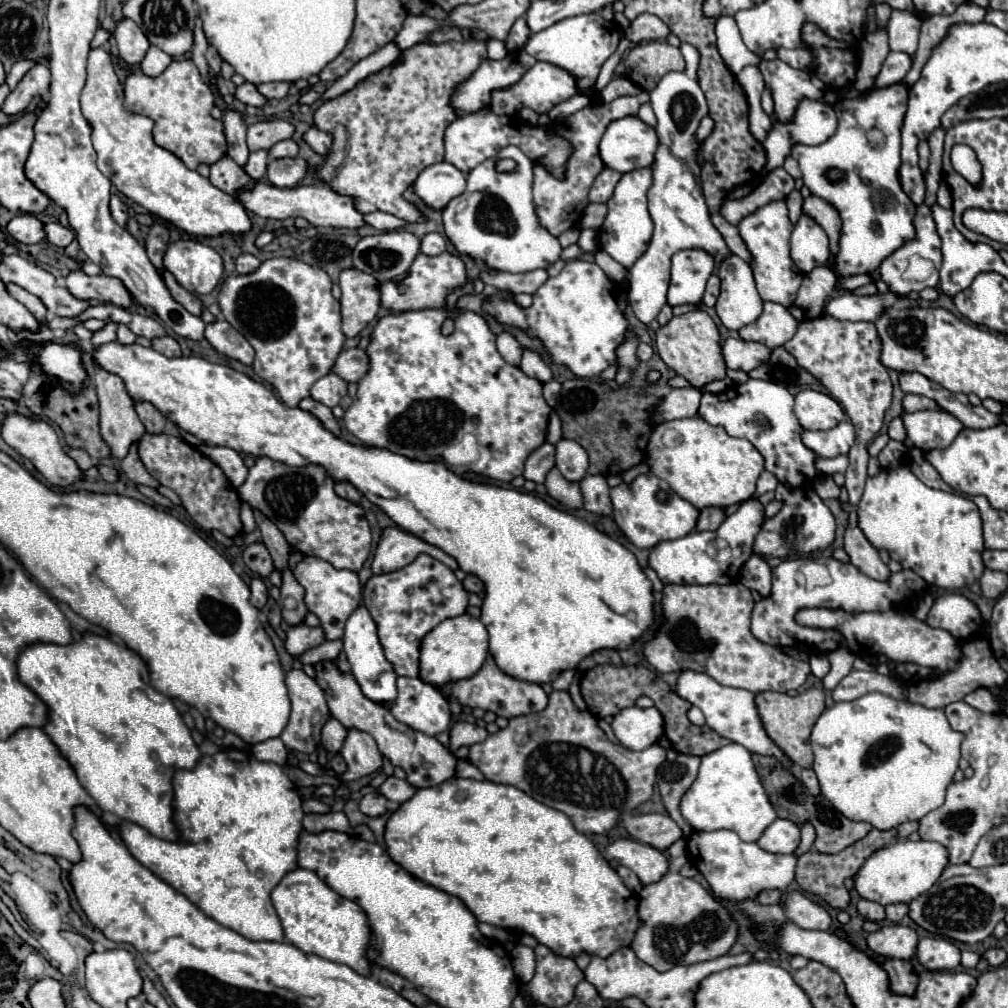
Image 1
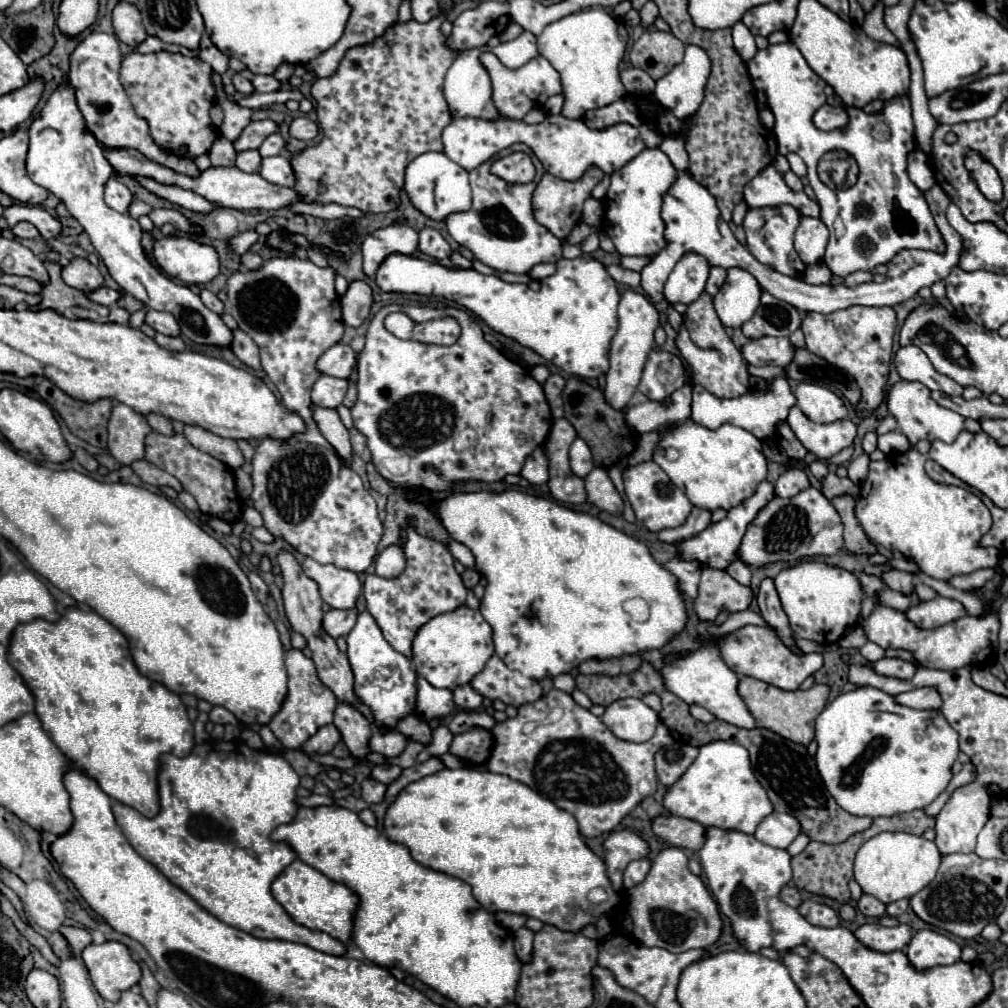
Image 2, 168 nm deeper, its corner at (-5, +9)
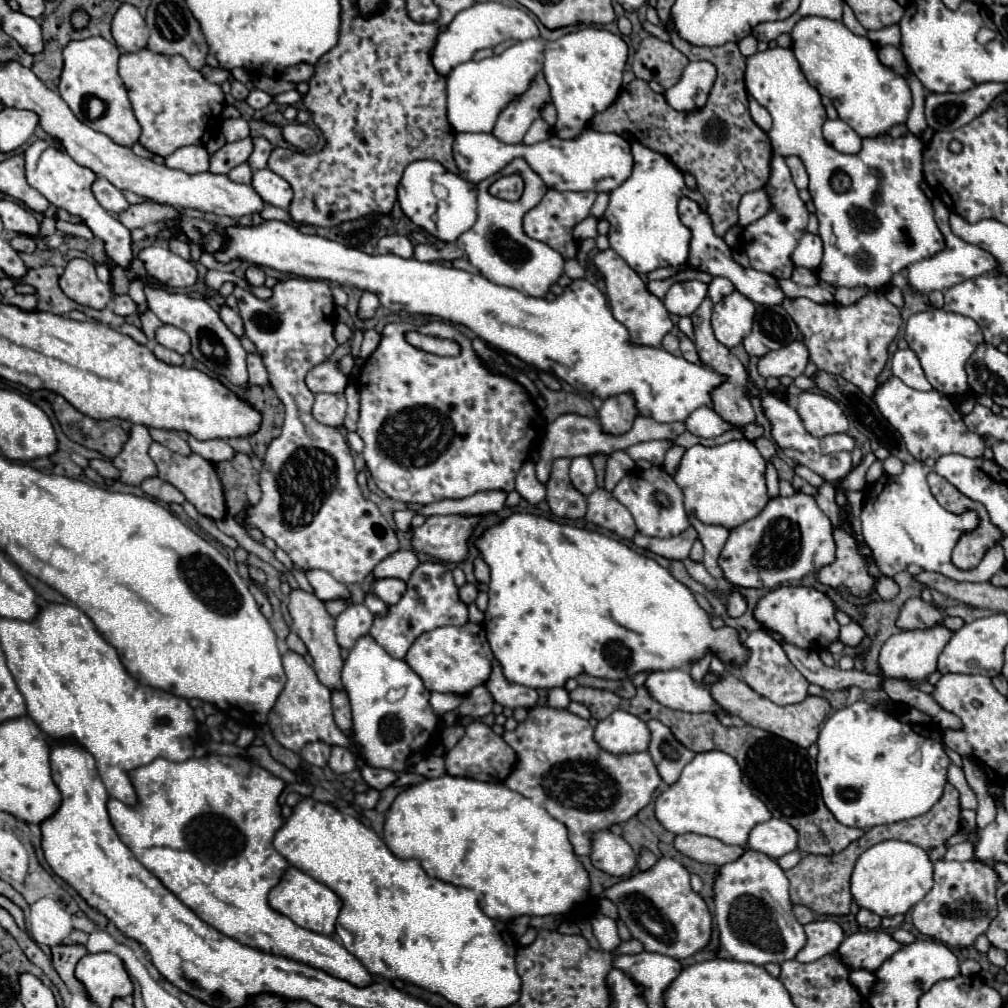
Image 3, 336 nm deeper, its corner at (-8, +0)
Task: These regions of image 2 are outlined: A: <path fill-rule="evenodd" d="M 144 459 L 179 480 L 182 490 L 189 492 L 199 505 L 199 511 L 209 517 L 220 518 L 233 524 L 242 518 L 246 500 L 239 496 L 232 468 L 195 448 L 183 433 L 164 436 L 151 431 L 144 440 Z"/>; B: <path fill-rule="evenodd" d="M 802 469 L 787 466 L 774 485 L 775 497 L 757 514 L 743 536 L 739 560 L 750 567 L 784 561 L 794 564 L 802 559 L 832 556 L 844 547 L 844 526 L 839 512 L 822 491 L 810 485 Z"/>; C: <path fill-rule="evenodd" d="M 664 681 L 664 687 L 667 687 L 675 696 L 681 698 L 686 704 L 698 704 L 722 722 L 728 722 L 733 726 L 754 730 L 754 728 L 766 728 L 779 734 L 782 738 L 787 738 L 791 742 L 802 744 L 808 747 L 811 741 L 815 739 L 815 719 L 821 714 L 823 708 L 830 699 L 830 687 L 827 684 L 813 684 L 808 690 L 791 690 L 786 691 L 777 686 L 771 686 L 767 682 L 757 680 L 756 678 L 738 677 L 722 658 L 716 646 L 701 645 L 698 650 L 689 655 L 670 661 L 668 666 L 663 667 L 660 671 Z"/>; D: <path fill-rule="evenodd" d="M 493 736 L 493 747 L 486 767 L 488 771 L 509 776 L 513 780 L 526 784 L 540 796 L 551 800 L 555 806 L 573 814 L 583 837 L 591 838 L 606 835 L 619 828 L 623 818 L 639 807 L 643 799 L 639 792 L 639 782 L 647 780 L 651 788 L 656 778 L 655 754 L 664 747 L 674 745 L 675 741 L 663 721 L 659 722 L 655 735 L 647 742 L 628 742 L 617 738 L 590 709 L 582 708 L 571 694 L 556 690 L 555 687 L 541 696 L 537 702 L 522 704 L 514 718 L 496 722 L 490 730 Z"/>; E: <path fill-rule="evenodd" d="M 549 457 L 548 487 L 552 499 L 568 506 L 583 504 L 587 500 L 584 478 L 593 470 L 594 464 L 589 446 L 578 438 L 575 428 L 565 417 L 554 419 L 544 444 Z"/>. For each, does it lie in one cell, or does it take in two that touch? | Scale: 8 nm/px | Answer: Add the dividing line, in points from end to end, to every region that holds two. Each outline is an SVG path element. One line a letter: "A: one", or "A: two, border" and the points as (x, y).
A: one
B: two, border (809, 484), (791, 497), (775, 496)
C: two, border (740, 677), (737, 691), (758, 726)
D: one
E: two, border (577, 436), (570, 443), (567, 458), (570, 469), (583, 479)

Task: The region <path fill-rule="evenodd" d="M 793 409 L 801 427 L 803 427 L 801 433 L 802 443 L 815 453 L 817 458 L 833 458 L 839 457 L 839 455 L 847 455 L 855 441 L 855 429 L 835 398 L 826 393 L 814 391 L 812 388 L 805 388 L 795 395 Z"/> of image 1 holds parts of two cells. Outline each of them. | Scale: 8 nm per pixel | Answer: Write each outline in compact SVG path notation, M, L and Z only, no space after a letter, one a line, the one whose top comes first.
M805 388L795 395L793 409L803 430L832 429L848 419L835 398L812 388Z
M847 419L832 429L802 430L801 439L805 447L815 453L817 458L839 457L839 455L847 455L854 444L855 429L852 422Z

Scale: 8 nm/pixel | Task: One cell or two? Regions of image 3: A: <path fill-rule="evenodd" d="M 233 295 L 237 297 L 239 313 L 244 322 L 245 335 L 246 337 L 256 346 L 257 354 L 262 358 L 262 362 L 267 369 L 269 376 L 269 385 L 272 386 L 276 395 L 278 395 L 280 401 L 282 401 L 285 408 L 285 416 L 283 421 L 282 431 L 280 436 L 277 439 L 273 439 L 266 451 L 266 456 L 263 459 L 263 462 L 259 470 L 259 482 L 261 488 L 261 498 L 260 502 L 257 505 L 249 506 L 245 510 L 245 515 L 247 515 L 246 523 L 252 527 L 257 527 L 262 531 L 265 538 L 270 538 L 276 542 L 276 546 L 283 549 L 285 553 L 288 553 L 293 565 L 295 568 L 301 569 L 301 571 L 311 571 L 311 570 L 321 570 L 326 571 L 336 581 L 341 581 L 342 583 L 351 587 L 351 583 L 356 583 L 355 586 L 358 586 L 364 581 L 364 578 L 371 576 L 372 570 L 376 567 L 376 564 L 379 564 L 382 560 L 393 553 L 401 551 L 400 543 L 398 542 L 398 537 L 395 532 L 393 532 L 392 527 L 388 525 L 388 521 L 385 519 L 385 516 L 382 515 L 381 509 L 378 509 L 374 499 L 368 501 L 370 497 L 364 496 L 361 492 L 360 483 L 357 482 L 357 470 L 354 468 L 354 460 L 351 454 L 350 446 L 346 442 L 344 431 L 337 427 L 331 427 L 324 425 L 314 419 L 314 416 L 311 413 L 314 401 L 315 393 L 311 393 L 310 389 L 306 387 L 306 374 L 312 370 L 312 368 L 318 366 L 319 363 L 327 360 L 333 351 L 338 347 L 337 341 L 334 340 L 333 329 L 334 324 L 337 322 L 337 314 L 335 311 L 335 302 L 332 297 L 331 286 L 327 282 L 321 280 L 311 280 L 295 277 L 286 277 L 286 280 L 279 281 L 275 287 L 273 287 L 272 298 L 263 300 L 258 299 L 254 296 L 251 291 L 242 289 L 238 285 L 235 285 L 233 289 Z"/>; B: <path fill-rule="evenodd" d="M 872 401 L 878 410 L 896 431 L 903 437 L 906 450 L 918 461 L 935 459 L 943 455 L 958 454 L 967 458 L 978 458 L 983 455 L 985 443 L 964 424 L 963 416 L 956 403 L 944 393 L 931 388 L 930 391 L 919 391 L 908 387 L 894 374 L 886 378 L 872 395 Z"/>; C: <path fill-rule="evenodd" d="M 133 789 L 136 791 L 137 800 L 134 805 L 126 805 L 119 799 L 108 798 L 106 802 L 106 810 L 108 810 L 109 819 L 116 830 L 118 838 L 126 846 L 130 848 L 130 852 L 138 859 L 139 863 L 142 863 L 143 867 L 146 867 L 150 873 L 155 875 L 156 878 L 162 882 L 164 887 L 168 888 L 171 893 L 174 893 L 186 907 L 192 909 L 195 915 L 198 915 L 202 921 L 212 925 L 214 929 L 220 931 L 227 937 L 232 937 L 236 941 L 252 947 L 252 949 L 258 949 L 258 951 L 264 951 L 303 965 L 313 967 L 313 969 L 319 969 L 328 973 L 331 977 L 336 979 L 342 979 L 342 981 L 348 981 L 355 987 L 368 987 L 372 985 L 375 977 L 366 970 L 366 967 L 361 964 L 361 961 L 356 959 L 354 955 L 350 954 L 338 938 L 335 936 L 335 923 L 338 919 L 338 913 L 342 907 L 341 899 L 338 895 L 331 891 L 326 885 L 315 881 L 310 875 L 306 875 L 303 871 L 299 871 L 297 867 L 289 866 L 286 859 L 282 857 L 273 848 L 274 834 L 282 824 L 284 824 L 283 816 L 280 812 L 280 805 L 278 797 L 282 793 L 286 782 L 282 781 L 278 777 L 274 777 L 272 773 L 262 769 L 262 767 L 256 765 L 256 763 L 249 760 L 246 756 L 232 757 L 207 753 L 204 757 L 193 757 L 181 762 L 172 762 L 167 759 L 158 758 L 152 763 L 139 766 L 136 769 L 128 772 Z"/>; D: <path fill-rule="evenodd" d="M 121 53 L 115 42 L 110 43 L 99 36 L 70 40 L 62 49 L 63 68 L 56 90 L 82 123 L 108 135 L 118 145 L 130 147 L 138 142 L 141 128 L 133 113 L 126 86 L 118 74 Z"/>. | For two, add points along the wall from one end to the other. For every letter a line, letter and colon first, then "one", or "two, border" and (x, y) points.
A: one
B: one
C: two, border (288, 865), (267, 894), (267, 902), (297, 924), (321, 934), (334, 936)
D: one

